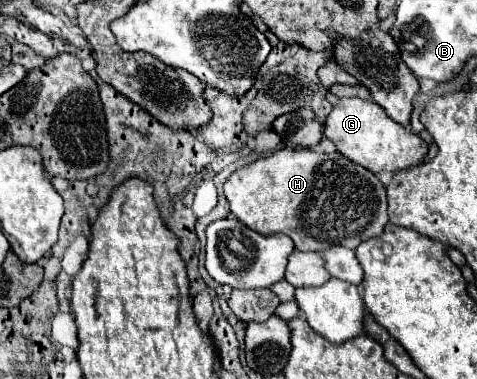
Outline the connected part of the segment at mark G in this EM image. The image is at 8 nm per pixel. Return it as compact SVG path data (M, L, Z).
M359 97L351 99L339 99L339 103L333 107L329 117L325 119L325 137L331 139L341 155L351 159L353 163L363 165L365 169L379 173L379 171L401 171L413 165L421 165L429 147L427 143L411 133L407 127L391 121L379 105L373 101L365 101Z

